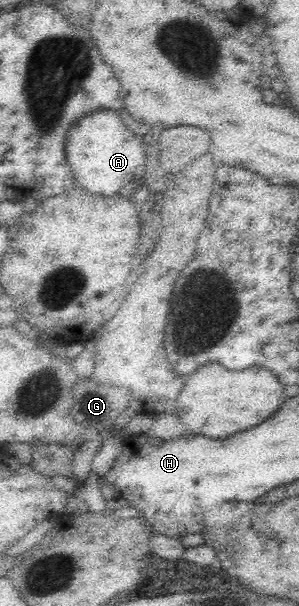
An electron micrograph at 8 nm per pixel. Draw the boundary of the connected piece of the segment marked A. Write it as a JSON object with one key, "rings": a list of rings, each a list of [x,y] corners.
{"rings":[[[98,109],[92,114],[80,118],[80,122],[76,122],[76,126],[72,126],[72,130],[67,132],[65,153],[68,164],[74,178],[76,178],[76,184],[90,193],[112,197],[130,182],[136,182],[136,180],[144,177],[151,177],[155,171],[154,166],[150,164],[145,155],[142,138],[138,138],[138,135],[132,134],[128,130],[132,127],[132,124],[122,122],[124,119],[122,116],[118,116],[114,110]]]}

